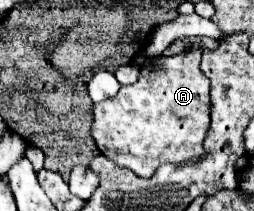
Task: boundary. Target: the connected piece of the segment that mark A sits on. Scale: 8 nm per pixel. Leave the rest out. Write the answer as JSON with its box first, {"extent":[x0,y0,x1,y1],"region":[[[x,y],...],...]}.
{"extent":[92,50,210,178],"region":[[[190,50],[190,52],[184,52],[184,54],[176,54],[176,56],[170,56],[170,58],[164,58],[164,56],[158,56],[158,58],[148,58],[146,64],[142,66],[140,70],[140,80],[132,86],[122,86],[117,95],[104,102],[100,102],[94,106],[94,126],[92,126],[92,136],[98,144],[98,150],[112,162],[116,162],[118,166],[124,166],[124,168],[130,168],[136,176],[142,176],[142,178],[150,178],[158,166],[170,162],[170,164],[182,164],[182,162],[188,162],[188,160],[194,160],[194,158],[200,158],[204,154],[204,138],[210,130],[210,84],[208,84],[208,78],[202,74],[200,70],[200,58],[202,58],[202,50]]]}

